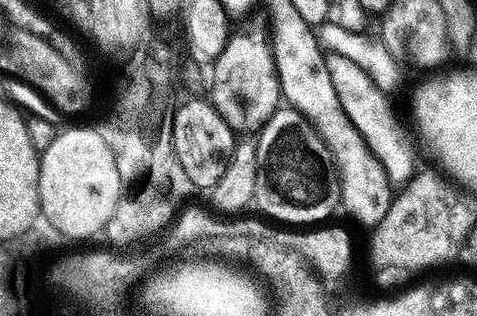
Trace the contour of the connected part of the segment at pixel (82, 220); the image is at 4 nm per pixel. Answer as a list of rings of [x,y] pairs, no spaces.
[[[92,127],[92,129],[66,129],[63,131],[55,132],[52,143],[48,143],[48,147],[41,150],[38,158],[38,207],[41,213],[48,217],[48,220],[57,231],[62,233],[63,238],[69,239],[70,237],[74,241],[84,241],[80,243],[86,243],[89,237],[94,237],[103,232],[105,224],[108,223],[108,219],[116,211],[117,203],[124,196],[124,184],[120,179],[120,174],[116,167],[116,159],[114,153],[109,149],[107,143],[104,143],[104,139],[101,138],[99,130]]]

